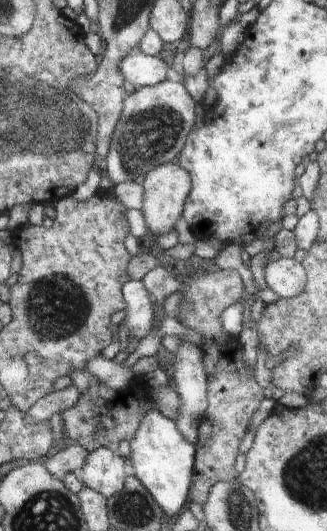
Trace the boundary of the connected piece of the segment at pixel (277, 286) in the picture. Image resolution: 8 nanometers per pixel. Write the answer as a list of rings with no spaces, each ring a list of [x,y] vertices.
[[[281,257],[265,266],[265,284],[280,298],[298,296],[307,283],[307,274],[302,263],[296,259]]]

